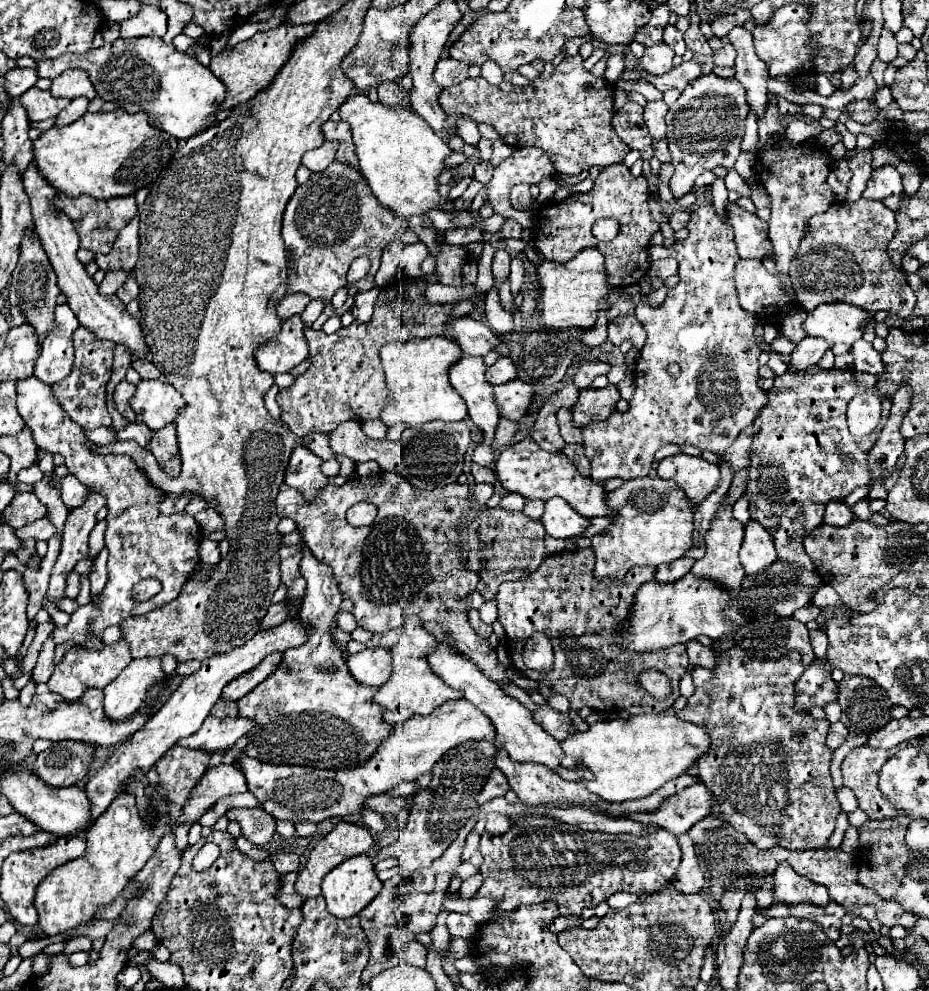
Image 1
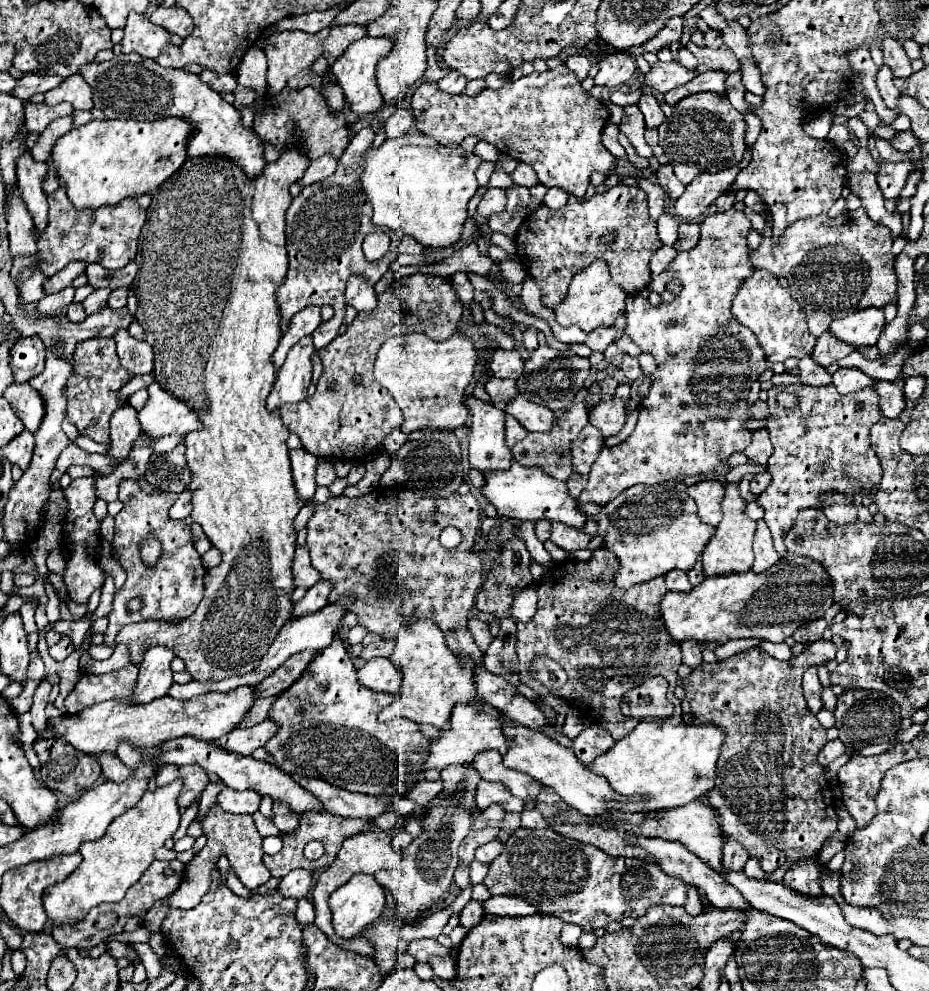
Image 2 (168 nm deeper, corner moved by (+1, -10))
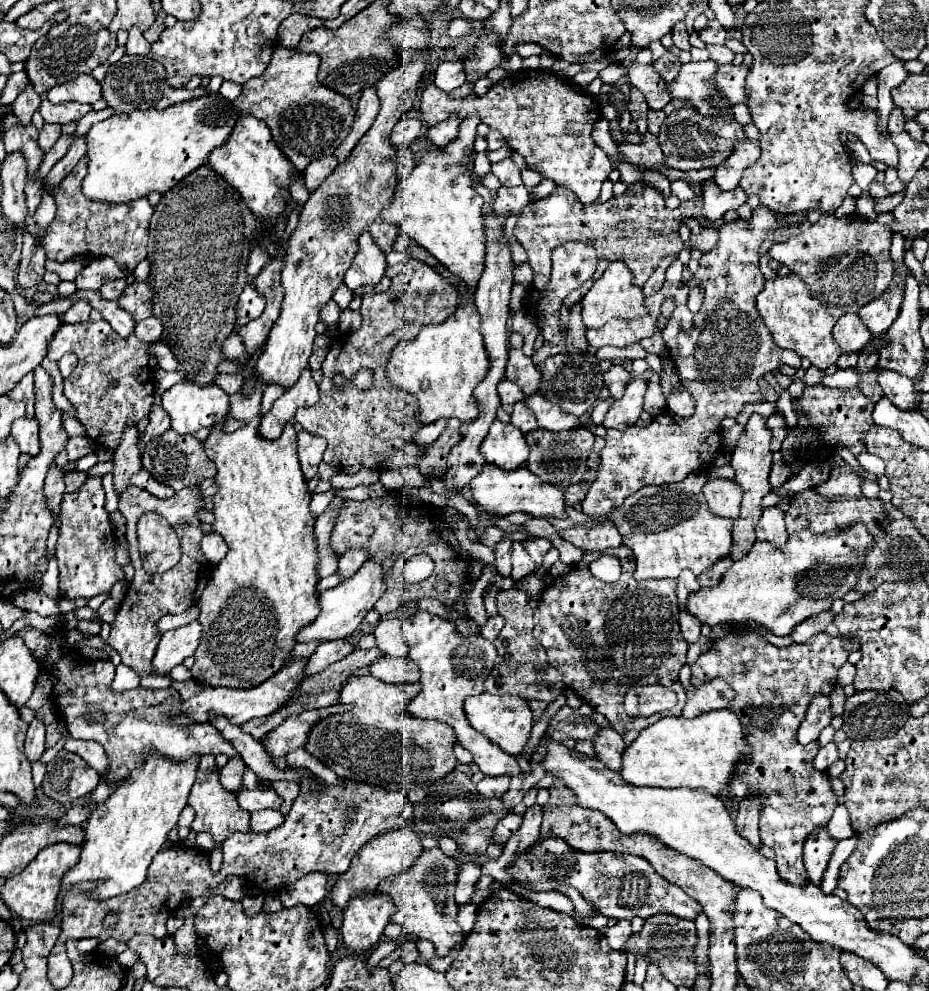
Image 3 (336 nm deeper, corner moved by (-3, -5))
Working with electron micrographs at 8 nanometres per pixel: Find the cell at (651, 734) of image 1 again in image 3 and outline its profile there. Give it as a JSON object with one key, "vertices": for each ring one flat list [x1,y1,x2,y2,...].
{"vertices":[[728,708,702,714,698,718,660,718,656,724,640,732,622,756,620,776,632,786,656,786,656,788,692,788,706,790,720,796,736,764,752,754,750,744,744,738,744,728,736,714]]}

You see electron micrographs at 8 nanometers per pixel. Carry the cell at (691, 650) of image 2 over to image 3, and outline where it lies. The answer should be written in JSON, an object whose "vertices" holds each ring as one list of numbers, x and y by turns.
{"vertices":[[680,610,680,630,688,644,696,642,700,638,700,622,696,622,696,616,692,616,688,610]]}

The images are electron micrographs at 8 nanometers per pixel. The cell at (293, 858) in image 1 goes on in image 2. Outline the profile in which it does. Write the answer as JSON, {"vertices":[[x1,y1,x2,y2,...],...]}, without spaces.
{"vertices":[[294,869,280,881,280,893,284,897,294,897,294,899,304,899,312,887,312,873,306,869]]}

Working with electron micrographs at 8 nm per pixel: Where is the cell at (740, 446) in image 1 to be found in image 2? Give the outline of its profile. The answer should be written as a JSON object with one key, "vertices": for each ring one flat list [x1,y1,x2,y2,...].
{"vertices":[[758,429,754,433,754,441,744,449,744,455,758,465,764,465,768,461,768,457,772,455,772,443,766,429]]}

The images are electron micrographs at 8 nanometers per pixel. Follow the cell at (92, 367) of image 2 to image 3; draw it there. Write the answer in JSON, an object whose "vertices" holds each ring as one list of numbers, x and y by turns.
{"vertices":[[106,320,100,322,80,322,80,324,62,324,50,341,50,352,48,358,58,361,64,354,76,352,78,366,64,380,64,396,70,400,70,404,76,408,76,418,86,428,86,434,100,446,108,450,116,450,122,432,126,426,136,426,142,418,150,414,152,402,154,402,154,384,152,384,152,372,148,368,150,358,150,344,138,340,134,334,130,338,122,338,112,330,112,326]]}

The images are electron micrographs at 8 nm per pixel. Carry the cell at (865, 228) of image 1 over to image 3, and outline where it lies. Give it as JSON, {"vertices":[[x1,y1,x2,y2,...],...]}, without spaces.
{"vertices":[[822,216,806,234,792,236,786,244,774,244,768,256,804,278,820,304,834,318,840,318,848,312,858,312,888,288,892,280,890,238,892,234,888,234,886,226,868,222,860,216]]}

